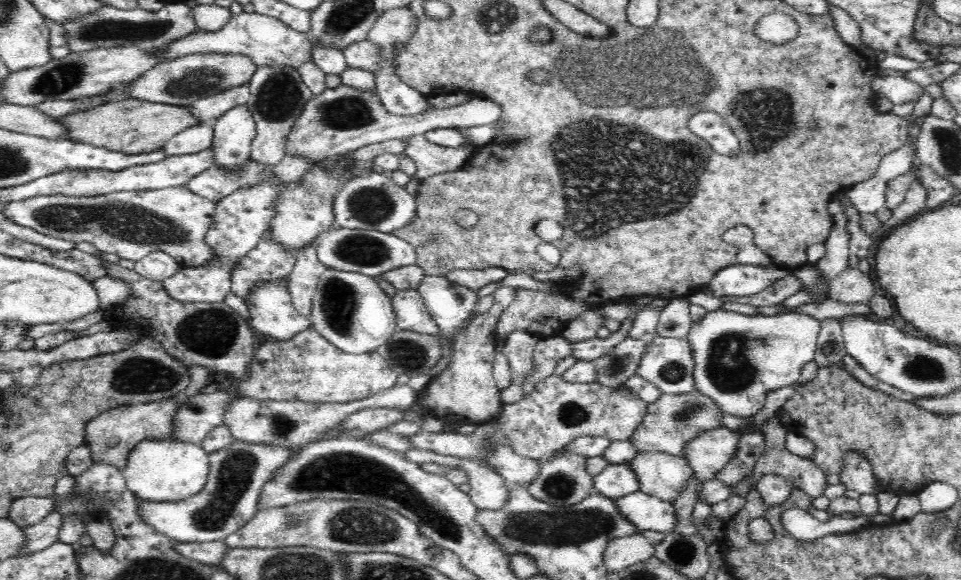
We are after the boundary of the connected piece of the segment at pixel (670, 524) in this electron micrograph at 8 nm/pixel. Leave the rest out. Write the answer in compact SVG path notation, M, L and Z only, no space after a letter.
M638 491L615 499L619 511L639 530L674 531L678 524L672 502Z

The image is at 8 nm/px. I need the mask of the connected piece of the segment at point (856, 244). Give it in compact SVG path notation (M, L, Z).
M842 192L838 194L840 198L843 198L843 202L847 204L848 230L850 237L850 250L849 250L849 268L858 268L860 261L865 260L868 257L868 253L871 251L873 236L870 236L858 225L860 220L860 213L850 205L850 199L846 197L846 193Z

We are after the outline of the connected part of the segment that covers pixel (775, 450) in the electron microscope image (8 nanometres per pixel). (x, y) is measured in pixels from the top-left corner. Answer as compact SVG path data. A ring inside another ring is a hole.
M773 416L766 420L761 426L759 435L763 442L763 452L754 465L754 470L750 476L752 484L750 490L756 489L760 479L767 474L776 474L784 477L784 479L792 483L792 488L804 491L808 496L818 497L824 492L824 488L828 486L826 481L826 473L814 465L814 461L806 459L796 454L792 454L785 445L787 429L781 424L778 416Z

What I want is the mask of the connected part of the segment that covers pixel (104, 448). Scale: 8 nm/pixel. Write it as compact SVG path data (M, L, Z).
M174 399L160 400L148 404L126 404L111 408L100 416L89 420L84 426L84 442L90 449L92 464L102 463L122 470L127 465L129 453L143 440L166 439L172 432L172 416L176 414L179 404Z

